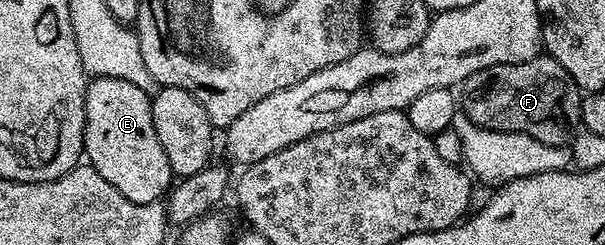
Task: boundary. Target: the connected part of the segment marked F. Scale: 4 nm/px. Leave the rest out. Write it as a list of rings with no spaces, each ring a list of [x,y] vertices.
[[[537,55],[533,61],[523,61],[513,65],[492,65],[488,69],[478,71],[464,80],[462,92],[459,94],[459,108],[478,127],[493,129],[494,131],[510,131],[511,133],[525,133],[538,143],[571,146],[574,135],[582,128],[580,120],[580,102],[582,90],[574,83],[574,79],[552,57]]]

